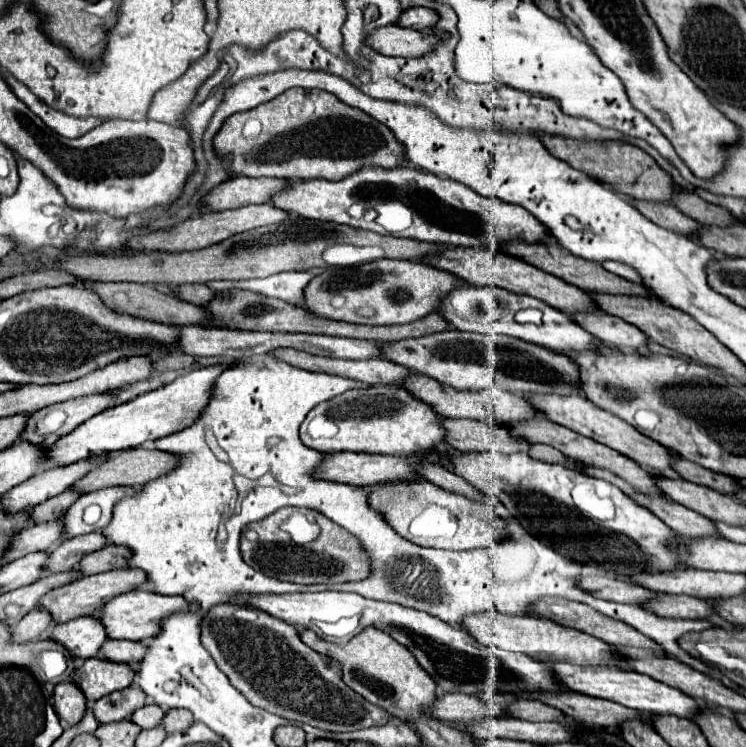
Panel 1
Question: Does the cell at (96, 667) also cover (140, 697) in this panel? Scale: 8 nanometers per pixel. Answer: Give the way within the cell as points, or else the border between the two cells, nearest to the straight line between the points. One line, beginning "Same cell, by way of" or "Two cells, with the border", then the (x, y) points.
Two cells, with the border (88, 703), (96, 702), (96, 700), (108, 696), (112, 692), (129, 688), (135, 683)

